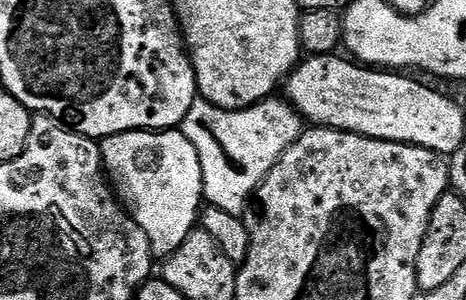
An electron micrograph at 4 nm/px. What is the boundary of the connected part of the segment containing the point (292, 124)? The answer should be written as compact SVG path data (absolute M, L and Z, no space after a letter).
M199 97L190 105L182 130L198 153L204 182L203 198L211 206L243 216L260 182L305 130L305 120L295 107L283 98L276 98L269 97L241 111L227 111Z

